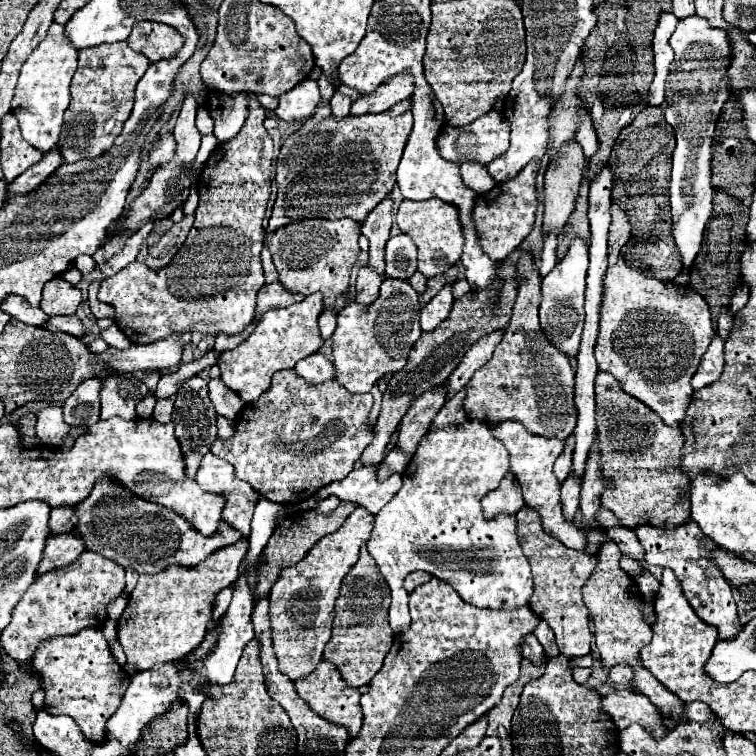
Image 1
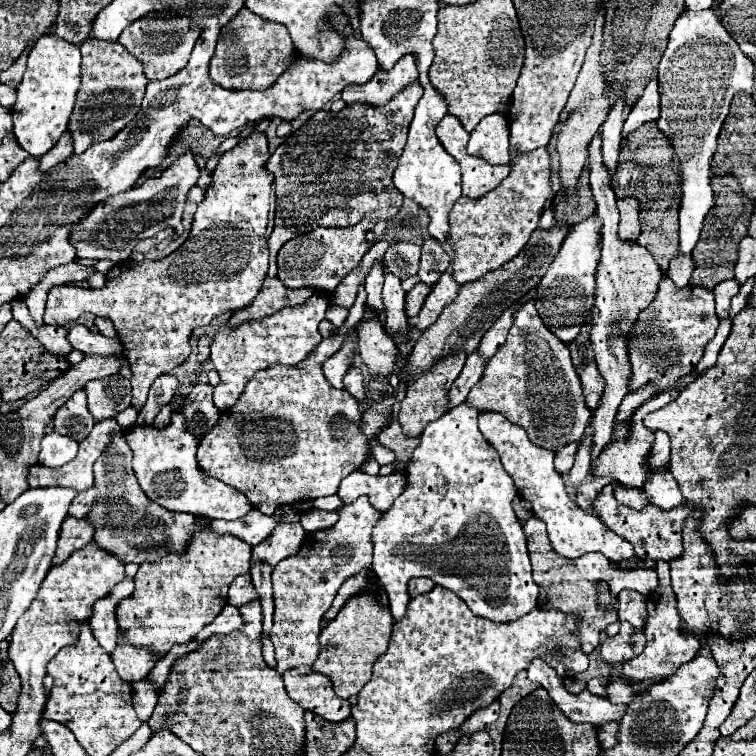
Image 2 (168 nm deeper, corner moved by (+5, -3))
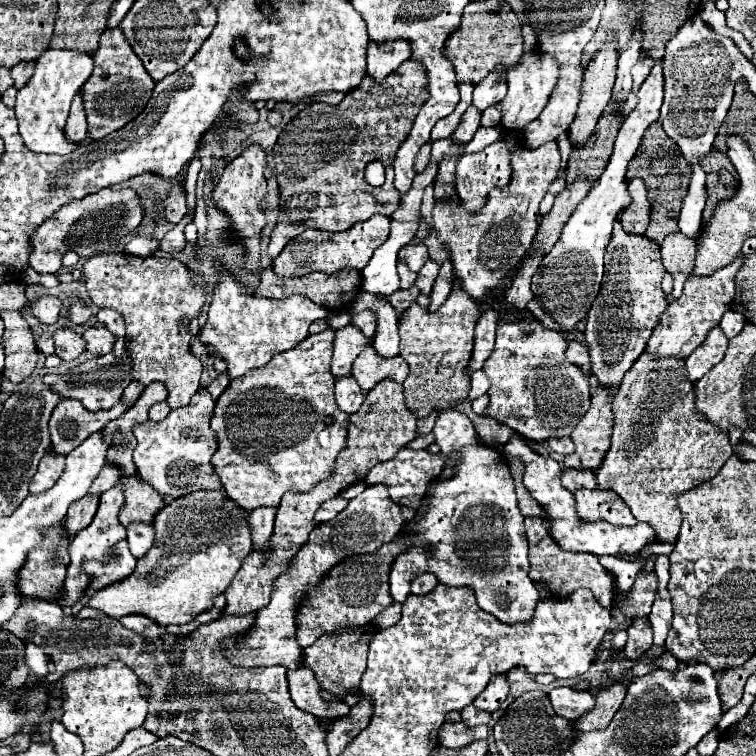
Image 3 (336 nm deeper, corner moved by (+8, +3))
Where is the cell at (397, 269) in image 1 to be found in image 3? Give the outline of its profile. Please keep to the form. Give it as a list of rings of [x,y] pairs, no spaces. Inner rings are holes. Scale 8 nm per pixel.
[[[408,244],[400,250],[400,260],[404,260],[412,272],[418,272],[428,258],[428,248],[424,244]]]

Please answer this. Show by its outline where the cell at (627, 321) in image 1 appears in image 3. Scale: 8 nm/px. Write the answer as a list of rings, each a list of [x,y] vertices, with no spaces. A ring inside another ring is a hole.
[[[736,260],[736,264],[730,264],[728,268],[722,268],[720,272],[712,276],[690,276],[684,284],[684,294],[670,302],[664,316],[660,318],[660,324],[654,328],[646,352],[654,356],[680,356],[688,358],[706,338],[712,326],[718,326],[724,312],[730,308],[730,302],[736,294],[734,274],[738,272],[742,260]]]

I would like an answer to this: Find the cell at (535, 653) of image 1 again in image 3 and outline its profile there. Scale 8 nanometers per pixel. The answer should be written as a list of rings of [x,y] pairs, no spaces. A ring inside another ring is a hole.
[[[554,688],[550,692],[550,702],[552,702],[552,708],[558,716],[574,722],[574,720],[578,720],[578,716],[592,710],[594,696],[590,692],[584,692],[584,690]]]

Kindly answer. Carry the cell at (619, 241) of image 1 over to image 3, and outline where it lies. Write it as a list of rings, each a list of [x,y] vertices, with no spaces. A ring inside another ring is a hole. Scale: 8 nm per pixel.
[[[640,178],[630,180],[628,192],[632,196],[632,204],[620,216],[620,222],[628,234],[644,234],[650,220],[650,202],[646,184]]]

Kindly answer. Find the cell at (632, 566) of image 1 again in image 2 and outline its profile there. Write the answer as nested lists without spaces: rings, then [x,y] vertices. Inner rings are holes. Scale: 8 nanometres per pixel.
[[[531,516],[529,520],[523,522],[523,530],[527,536],[527,548],[529,548],[529,558],[533,564],[533,580],[539,586],[539,600],[537,600],[537,608],[541,610],[561,610],[567,616],[573,616],[575,620],[579,620],[577,624],[577,638],[579,638],[579,646],[583,648],[581,652],[589,654],[599,646],[599,634],[605,626],[613,624],[617,620],[615,612],[603,610],[597,604],[595,598],[595,588],[599,580],[605,580],[609,584],[611,594],[619,594],[621,590],[629,588],[629,590],[637,590],[641,594],[651,594],[657,586],[657,574],[653,568],[617,568],[613,566],[603,554],[599,552],[591,552],[591,554],[583,554],[577,560],[569,560],[563,558],[561,554],[557,554],[555,550],[551,550],[551,544],[547,542],[547,530],[545,530],[545,522],[541,522],[539,518]]]

